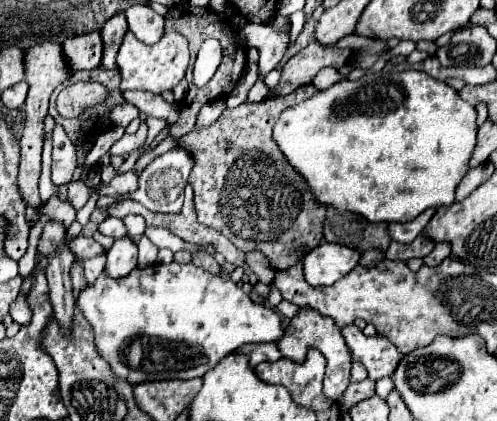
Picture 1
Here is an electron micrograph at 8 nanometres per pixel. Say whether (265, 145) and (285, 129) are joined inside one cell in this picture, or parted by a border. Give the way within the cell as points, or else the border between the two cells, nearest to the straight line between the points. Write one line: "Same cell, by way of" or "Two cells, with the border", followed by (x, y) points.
Two cells, with the border (310, 98), (298, 103), (295, 107), (286, 109), (277, 120), (273, 132), (273, 138), (277, 146), (280, 146), (290, 165), (298, 170)

